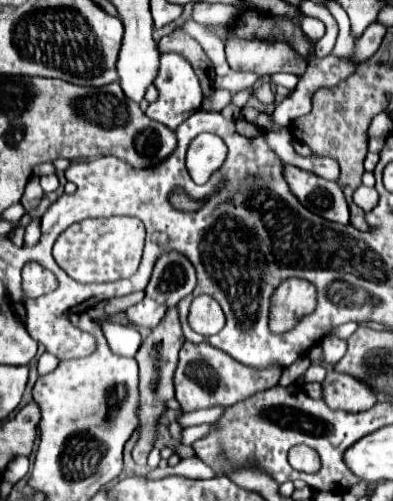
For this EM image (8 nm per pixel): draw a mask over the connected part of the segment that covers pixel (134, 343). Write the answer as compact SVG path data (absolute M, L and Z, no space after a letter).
M107 319L107 321L101 323L101 327L103 327L103 333L107 337L109 347L117 355L135 357L135 353L141 347L142 337L133 325L121 325L121 323L115 323L115 321Z

